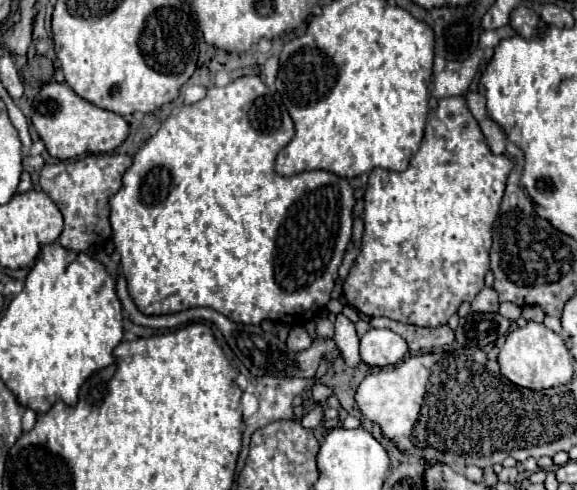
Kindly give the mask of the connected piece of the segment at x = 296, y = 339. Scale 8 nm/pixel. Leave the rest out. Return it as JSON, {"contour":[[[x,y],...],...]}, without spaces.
{"contour":[[[293,328],[287,338],[287,348],[293,352],[303,352],[311,346],[311,338],[303,328]]]}

